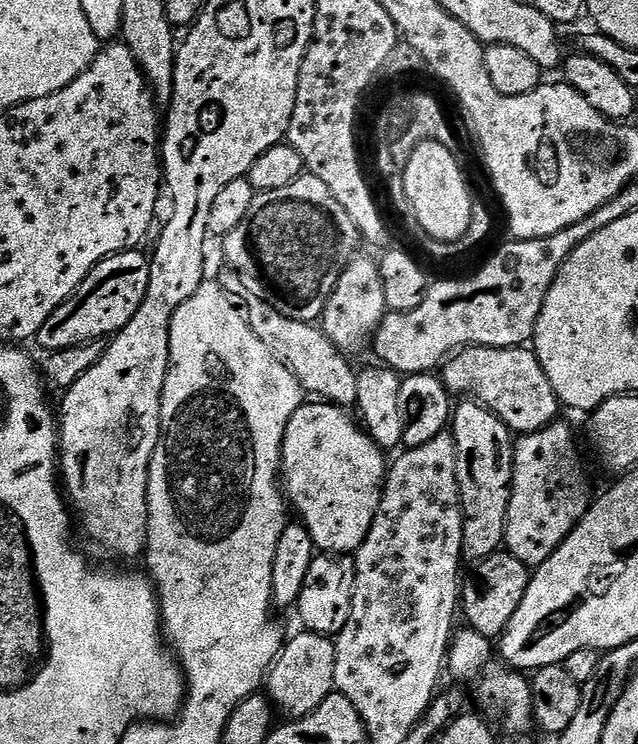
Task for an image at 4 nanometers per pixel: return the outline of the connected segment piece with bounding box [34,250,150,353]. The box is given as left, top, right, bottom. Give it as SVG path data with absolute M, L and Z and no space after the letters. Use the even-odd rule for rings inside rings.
M129 250L105 256L77 286L72 297L62 302L50 318L46 318L42 330L34 338L35 343L40 343L45 353L57 352L70 346L103 341L123 330L126 322L138 314L138 306L142 306L142 298L146 298L146 290L150 286L150 260L142 253Z

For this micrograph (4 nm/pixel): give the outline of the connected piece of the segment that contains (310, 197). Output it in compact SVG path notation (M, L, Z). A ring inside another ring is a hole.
M305 174L290 182L290 186L282 186L282 190L257 192L254 202L250 202L246 218L242 218L240 225L223 237L222 244L224 256L228 259L227 267L249 281L257 280L263 295L278 314L291 320L316 322L323 317L330 294L334 294L338 286L338 278L342 278L350 262L357 259L359 252L356 251L362 245L362 237L358 226L354 226L354 218L342 210L326 182Z

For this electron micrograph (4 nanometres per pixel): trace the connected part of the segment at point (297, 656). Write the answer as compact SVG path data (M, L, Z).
M300 630L296 637L289 639L280 650L280 655L276 657L271 668L268 669L266 677L266 692L273 705L285 712L285 717L299 718L308 716L326 697L333 695L336 683L334 682L334 662L336 661L336 642L331 636L324 636L321 632L310 632Z

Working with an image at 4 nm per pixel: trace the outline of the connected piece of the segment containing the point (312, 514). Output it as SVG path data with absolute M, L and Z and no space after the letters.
M305 402L292 412L286 426L280 471L282 488L289 505L296 507L299 519L310 530L317 549L324 554L352 554L362 546L374 514L380 505L380 496L384 493L386 479L385 453L368 436L367 431L355 419L347 416L339 404L327 402Z

